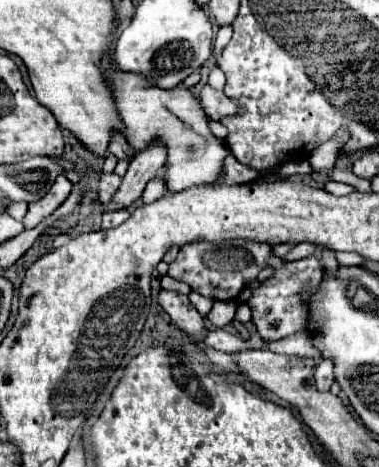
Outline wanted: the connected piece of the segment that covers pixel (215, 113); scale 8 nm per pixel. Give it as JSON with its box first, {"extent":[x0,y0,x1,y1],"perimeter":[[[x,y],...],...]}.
{"extent":[201,86,239,120],"perimeter":[[[203,86],[201,88],[201,104],[207,112],[207,116],[211,120],[221,120],[225,116],[233,116],[239,110],[239,104],[235,100],[231,100],[229,96],[225,96],[225,92],[213,90],[211,86]]]}

